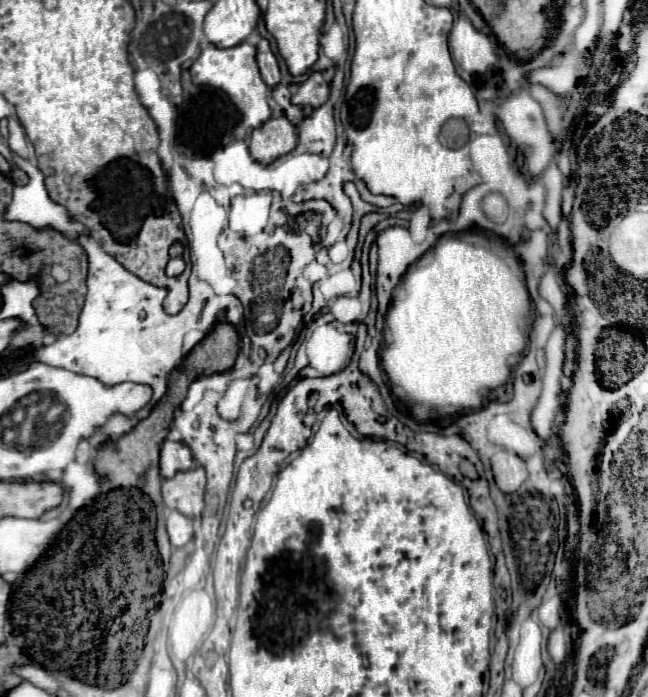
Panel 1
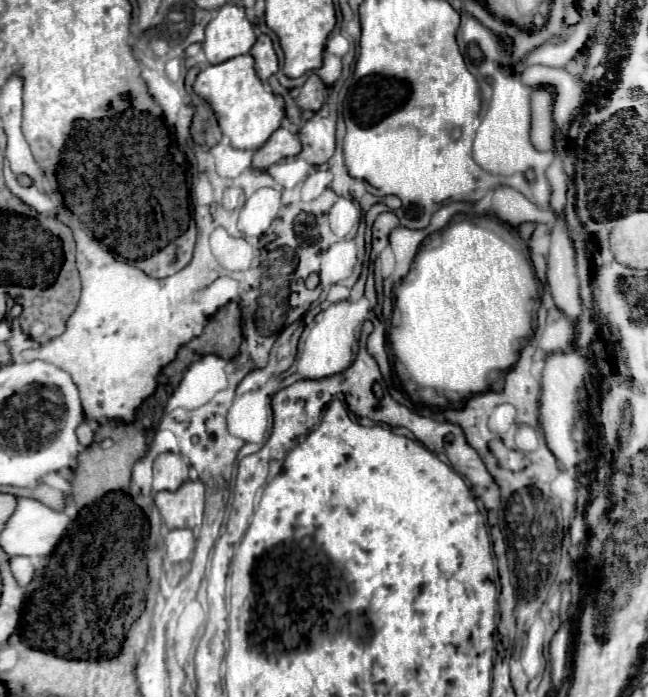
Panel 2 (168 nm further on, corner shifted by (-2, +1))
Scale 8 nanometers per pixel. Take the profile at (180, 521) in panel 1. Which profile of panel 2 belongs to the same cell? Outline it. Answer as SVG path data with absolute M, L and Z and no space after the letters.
M170 529L166 535L166 557L172 563L182 563L190 559L194 551L194 533L192 529Z

